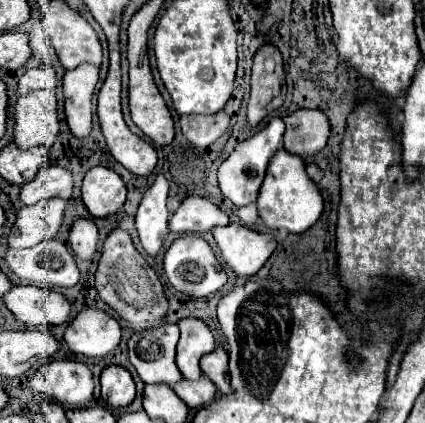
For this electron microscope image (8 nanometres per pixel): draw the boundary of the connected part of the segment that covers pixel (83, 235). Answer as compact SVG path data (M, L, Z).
M76 219L70 227L68 243L76 257L92 259L98 245L98 229L92 219Z

